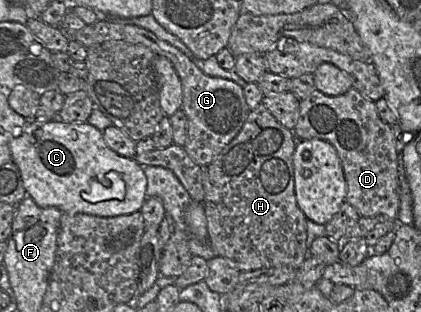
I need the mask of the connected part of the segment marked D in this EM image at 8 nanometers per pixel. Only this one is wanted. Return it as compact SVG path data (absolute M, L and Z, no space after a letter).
M354 87L338 96L327 96L315 88L310 95L300 101L299 116L293 132L297 140L321 139L335 147L346 179L346 201L362 217L385 216L390 220L397 220L400 207L398 151L392 128L381 120L374 101L364 97Z

